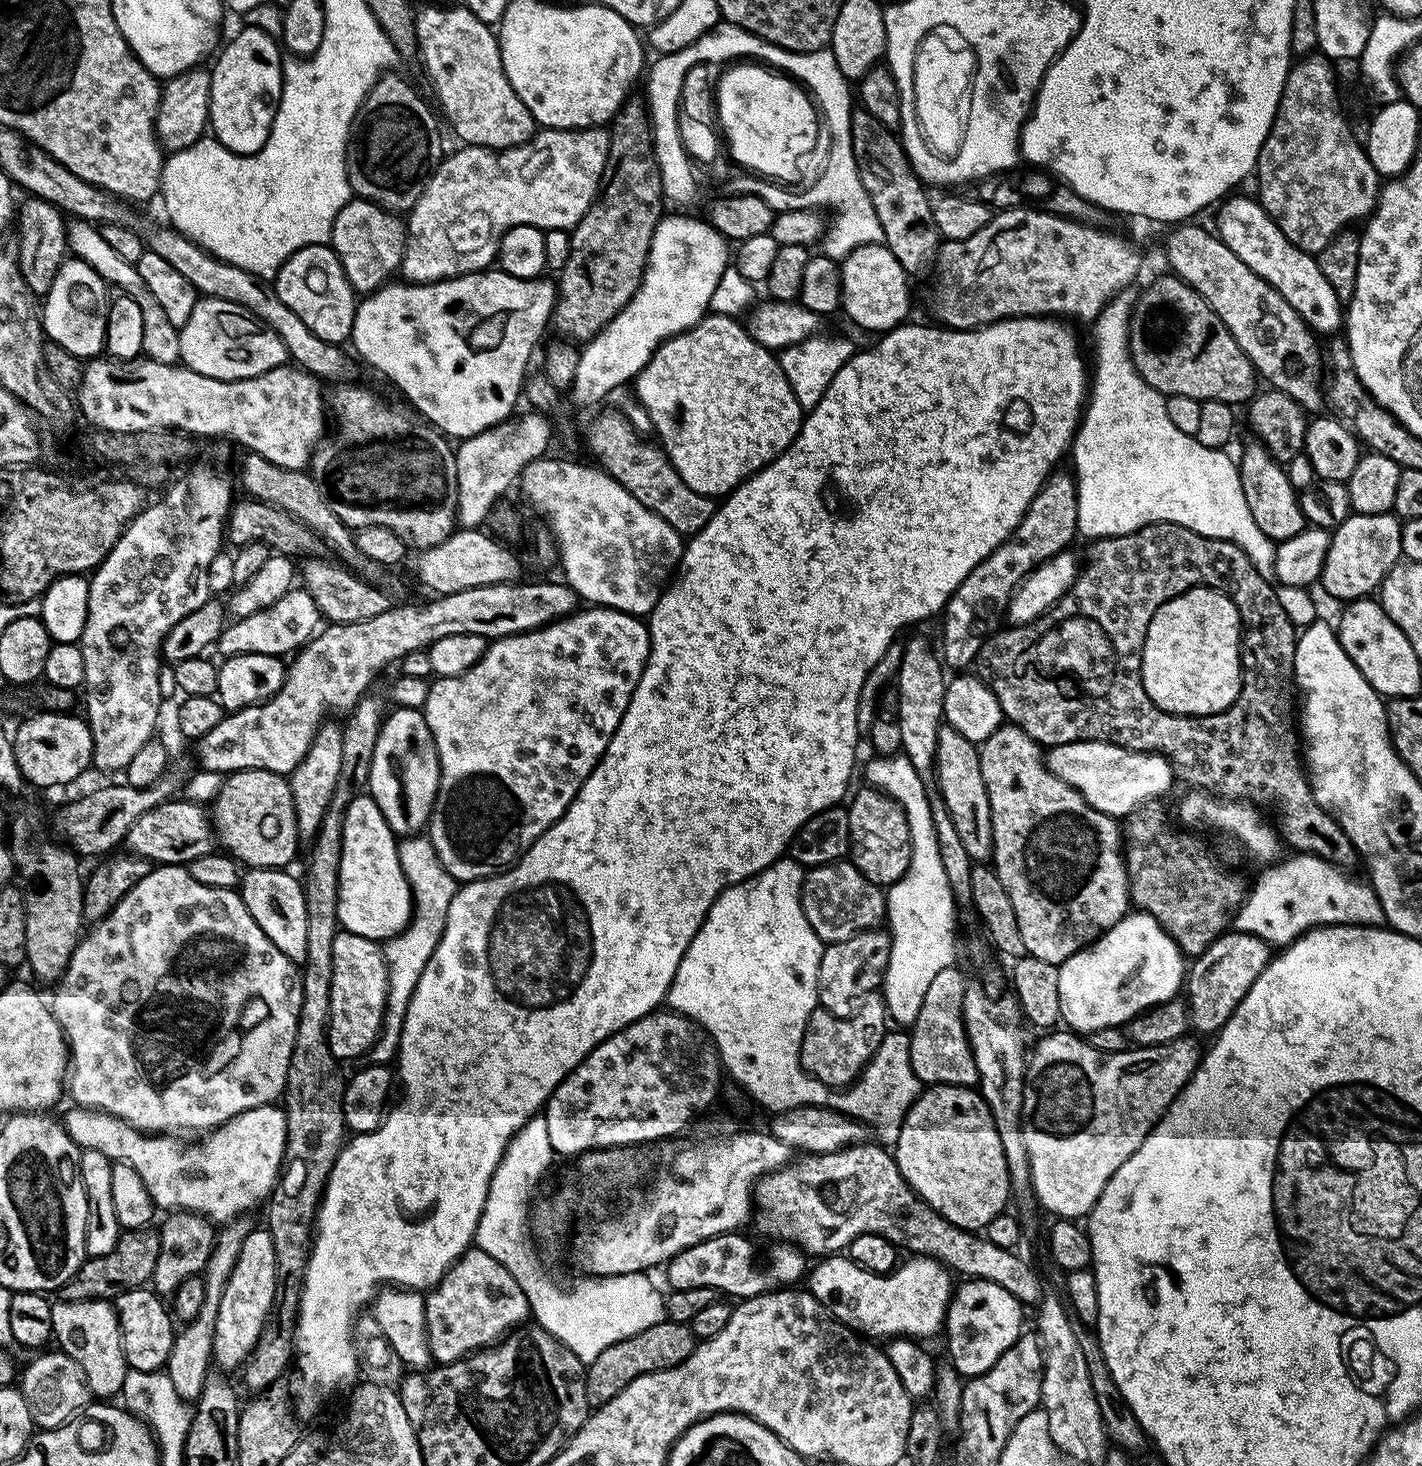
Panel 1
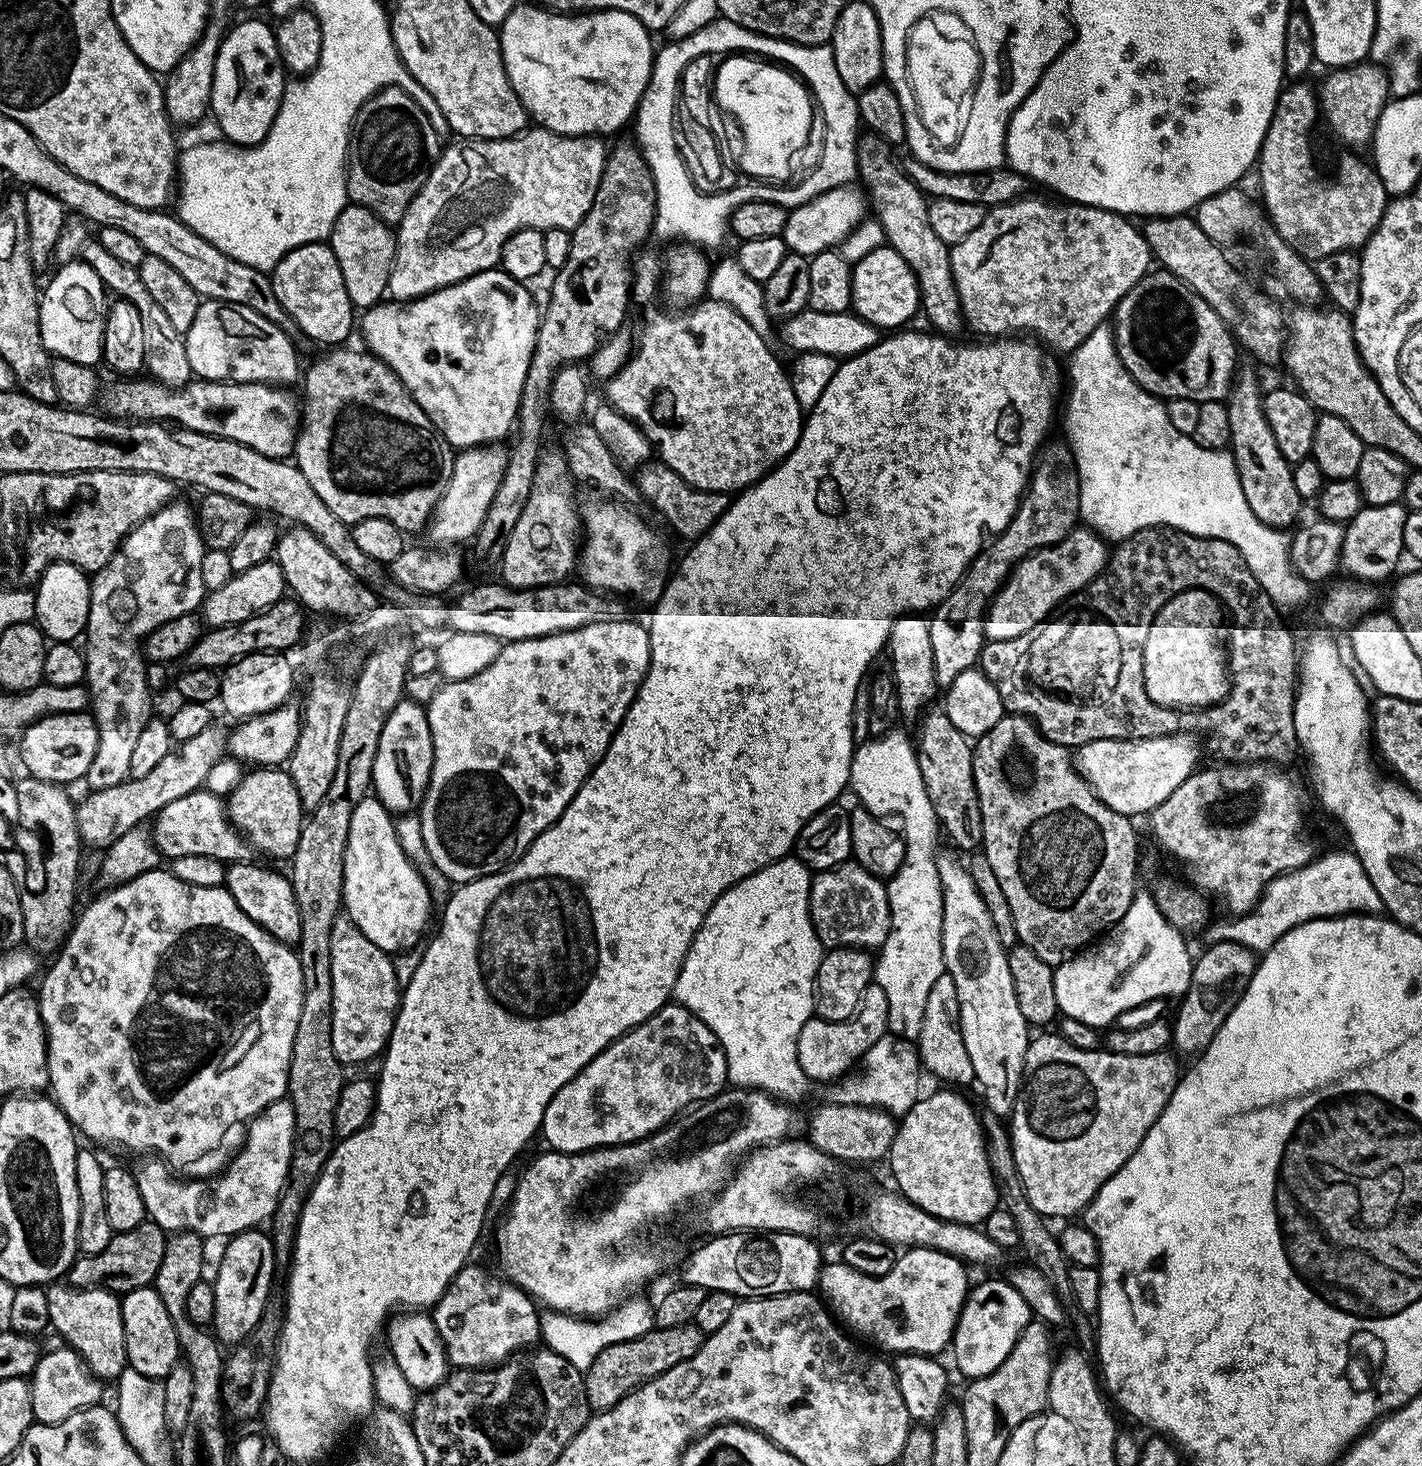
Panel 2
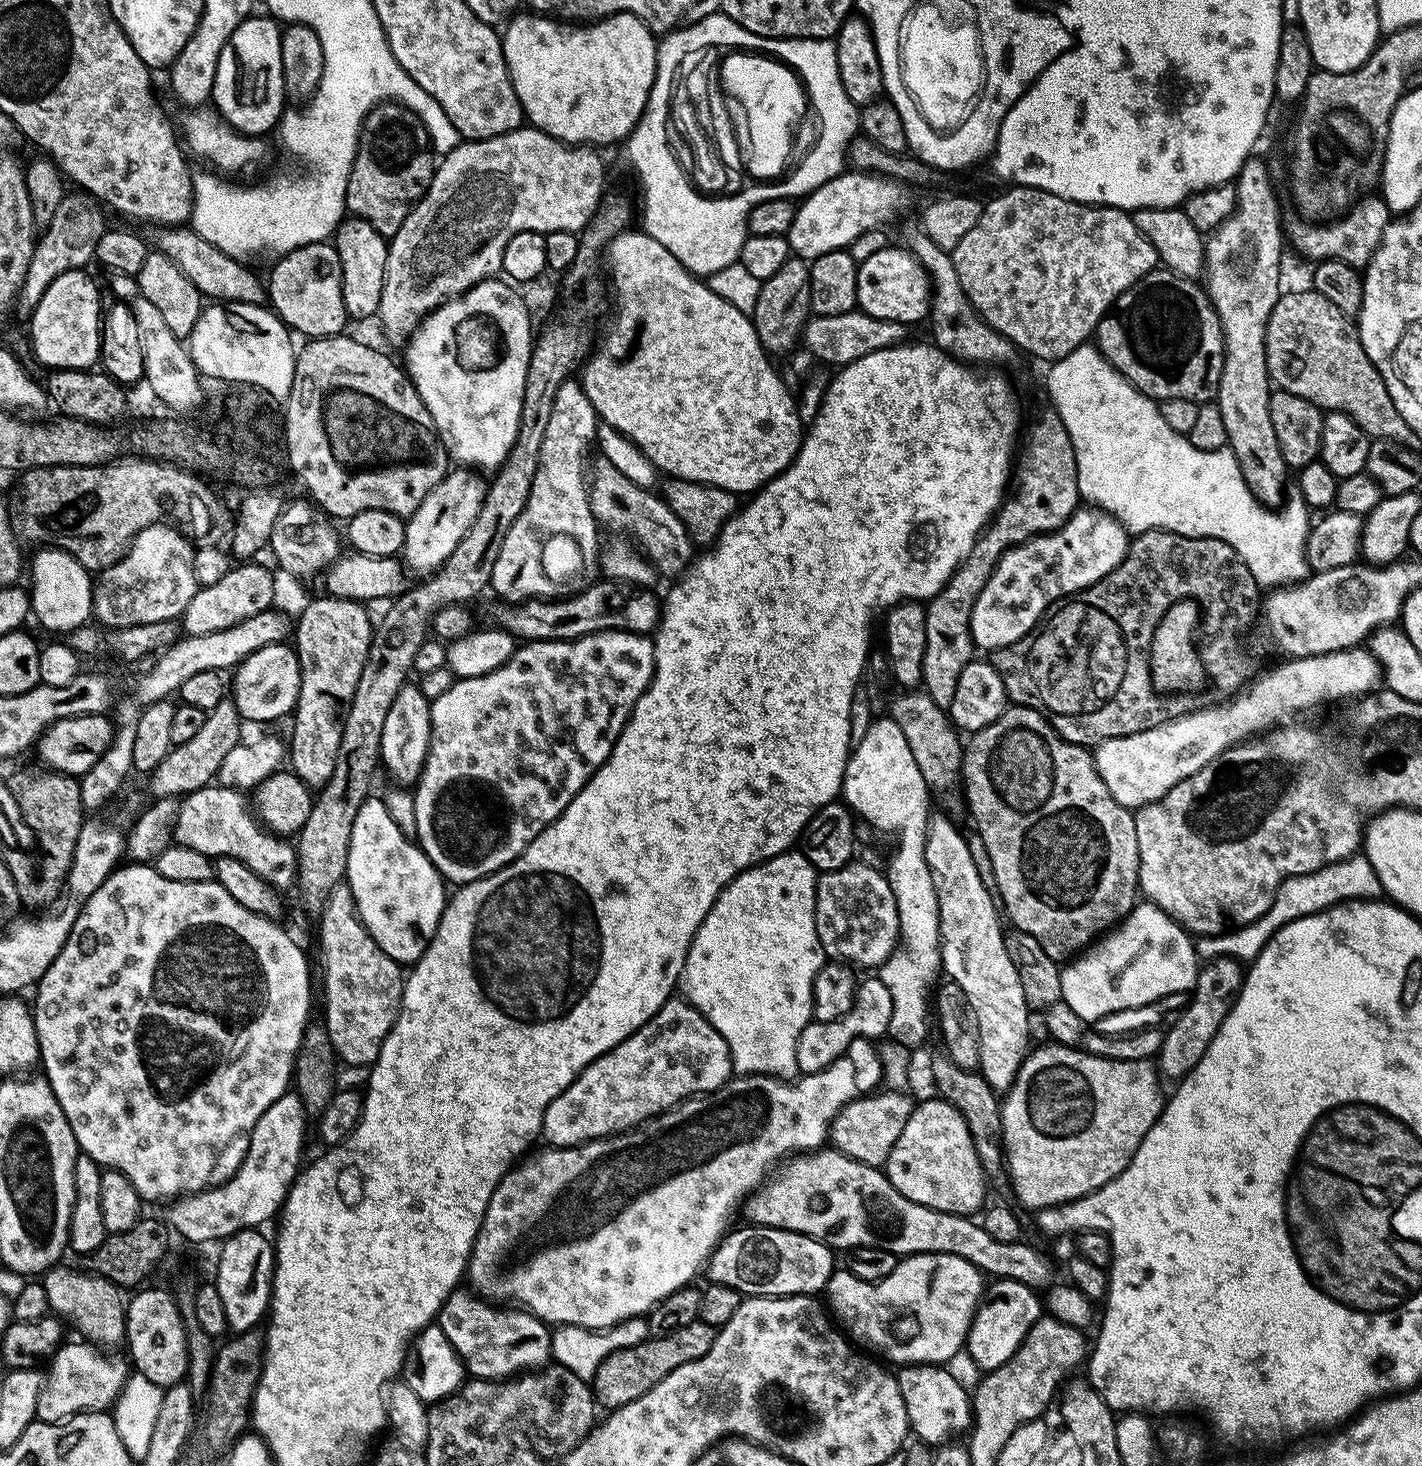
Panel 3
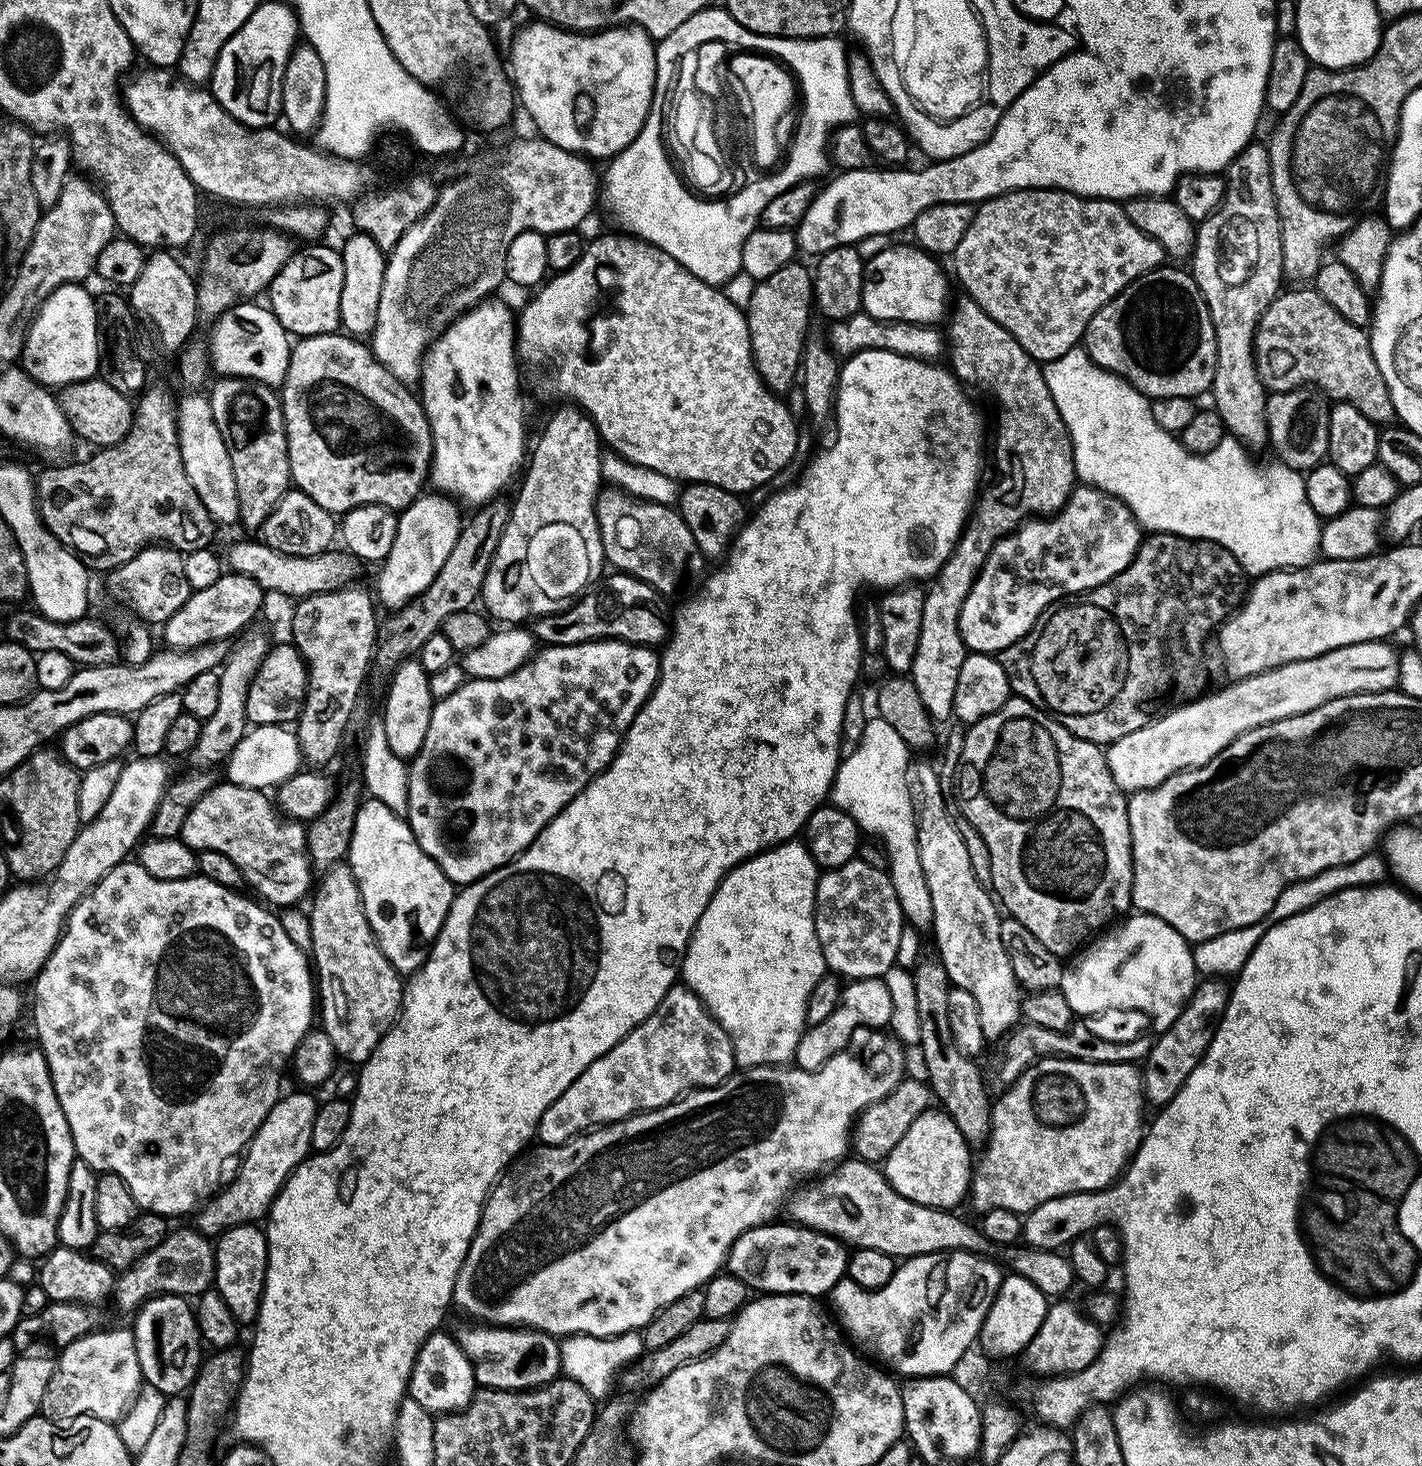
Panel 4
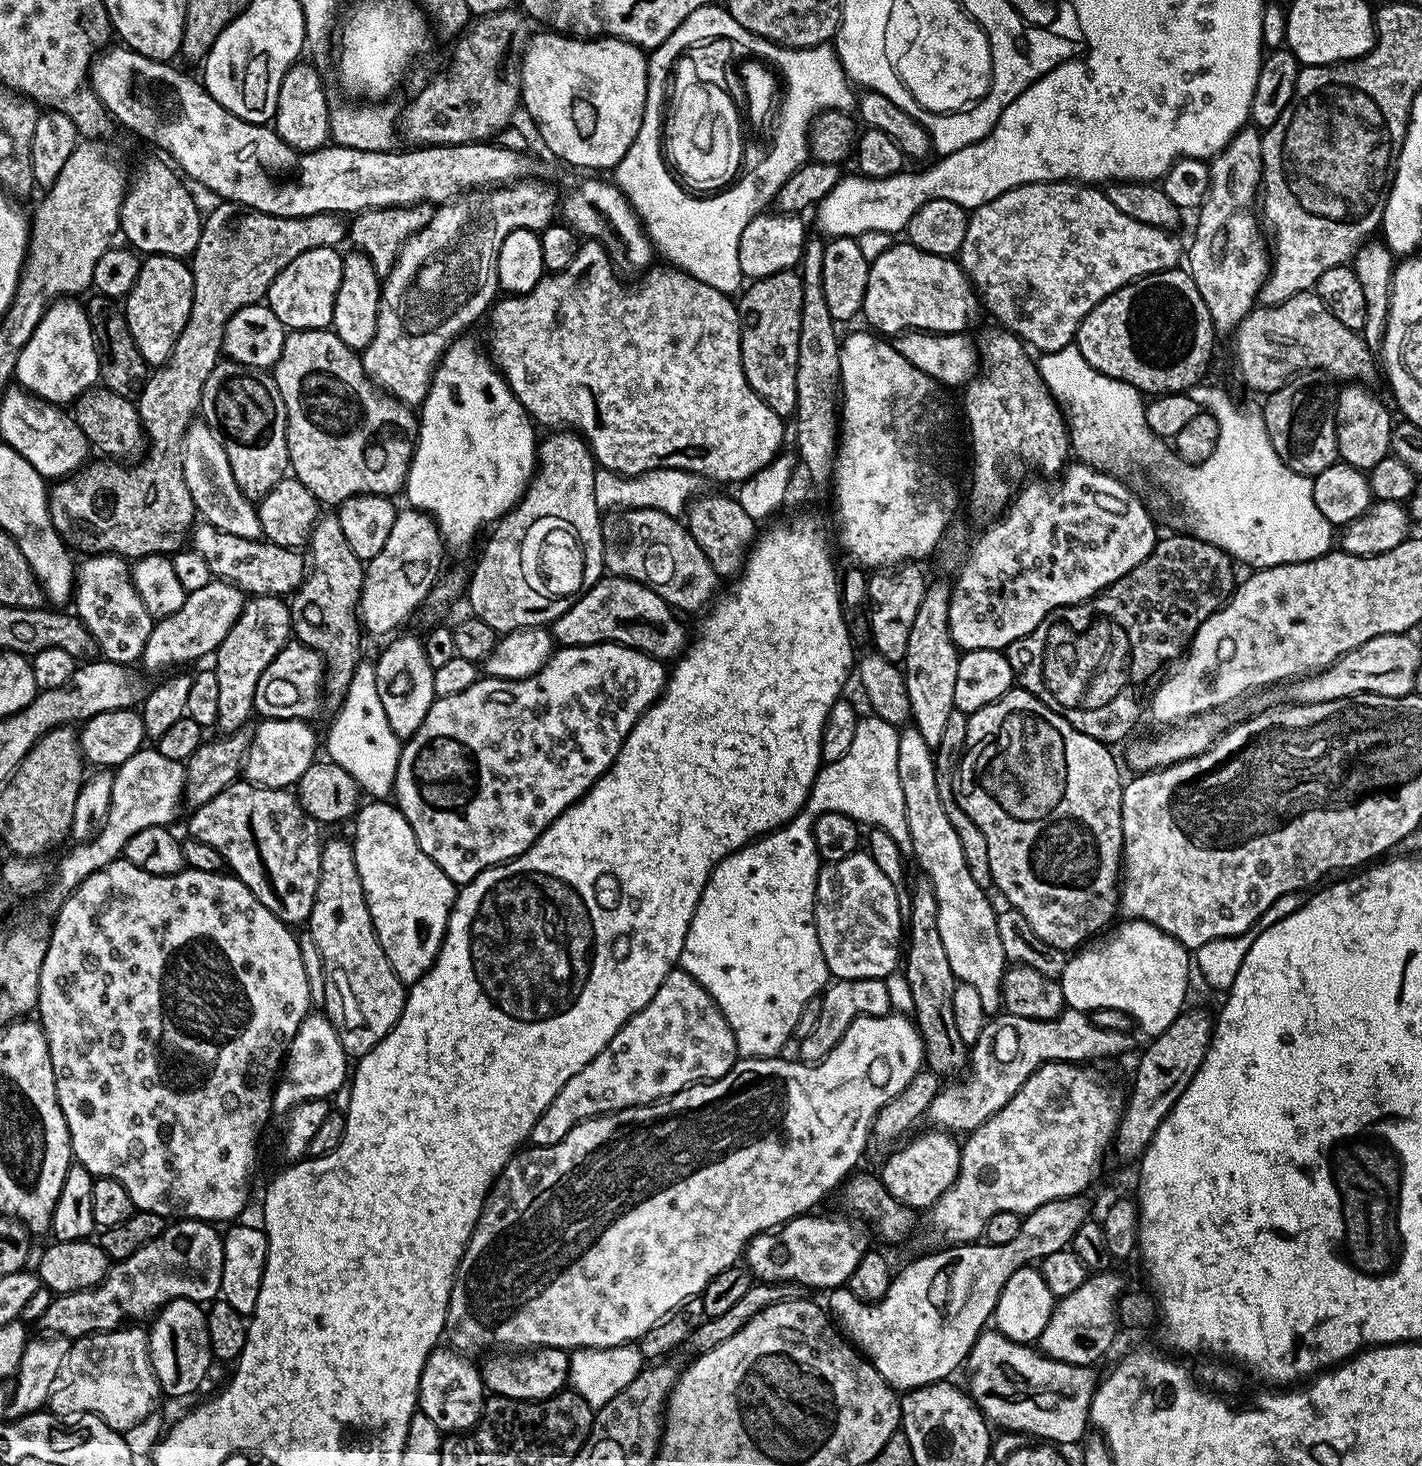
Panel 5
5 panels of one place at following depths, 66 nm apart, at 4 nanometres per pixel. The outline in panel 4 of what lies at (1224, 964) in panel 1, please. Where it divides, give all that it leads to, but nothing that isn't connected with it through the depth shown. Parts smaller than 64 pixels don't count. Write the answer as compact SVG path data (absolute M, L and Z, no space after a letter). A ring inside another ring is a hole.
M1204 978L1197 983L1196 991L1188 999L1183 1010L1174 1023L1155 1037L1152 1052L1143 1061L1142 1075L1144 1077L1144 1099L1149 1105L1163 1106L1169 1104L1182 1090L1186 1078L1194 1074L1194 1066L1202 1062L1206 1050L1216 1032L1216 1026L1225 1010L1228 1009L1230 988L1223 979ZM1225 984L1225 985L1224 985Z

